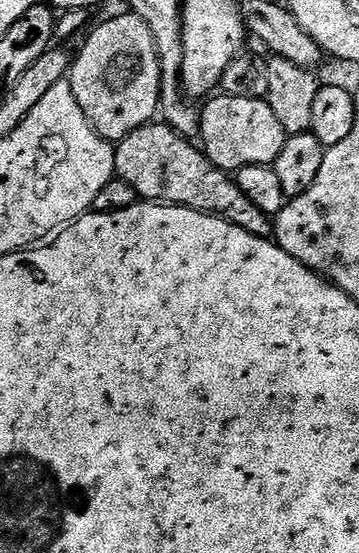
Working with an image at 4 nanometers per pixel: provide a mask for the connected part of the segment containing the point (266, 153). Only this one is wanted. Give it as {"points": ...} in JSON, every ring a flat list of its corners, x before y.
{"points":[[216,96,207,102,208,106,200,109,198,141,204,154,225,171,235,171,247,165,275,166,286,134,274,111,270,111,267,100]]}

